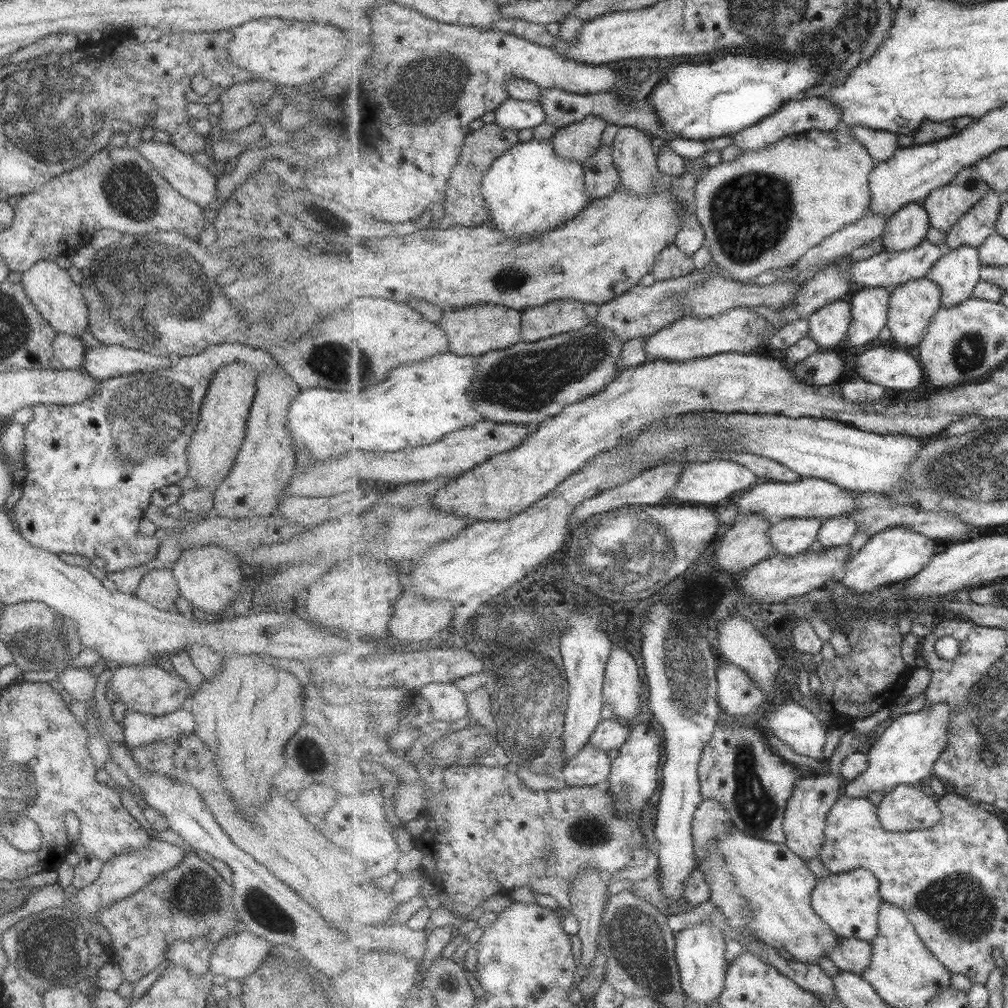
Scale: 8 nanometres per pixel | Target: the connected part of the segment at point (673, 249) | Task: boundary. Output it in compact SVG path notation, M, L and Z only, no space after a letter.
M673 243L660 252L652 274L656 281L665 281L687 276L695 271L694 268L693 258Z

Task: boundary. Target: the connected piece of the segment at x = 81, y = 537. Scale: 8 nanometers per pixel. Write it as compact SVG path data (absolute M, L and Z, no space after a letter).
M219 343L210 344L198 353L189 356L176 356L171 360L172 365L169 368L153 369L152 371L130 372L119 376L109 377L108 379L99 380L96 386L96 392L91 393L85 400L75 404L56 405L56 404L35 404L30 407L32 419L24 426L24 461L27 467L27 473L19 482L21 484L21 493L19 499L15 502L12 509L8 511L15 528L19 535L34 548L41 548L46 552L59 556L61 553L77 554L77 556L85 556L91 560L97 569L106 572L115 572L125 570L125 568L133 568L133 566L141 566L149 563L159 550L160 542L152 537L141 536L137 531L137 526L144 517L146 506L149 505L149 497L155 490L161 486L169 486L176 484L184 478L189 470L186 459L186 450L190 436L195 432L200 406L207 390L207 385L211 380L212 374L220 369L224 364L233 361L243 361L250 364L256 376L261 371L266 371L271 367L274 371L281 371L281 366L274 358L263 349L247 346L241 343Z

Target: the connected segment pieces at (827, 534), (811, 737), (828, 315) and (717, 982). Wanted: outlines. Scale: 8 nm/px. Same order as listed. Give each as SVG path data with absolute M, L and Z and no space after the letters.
M849 515L826 519L818 537L818 545L825 549L843 548L859 531L859 524Z
M798 702L767 705L757 716L758 727L774 734L795 753L810 756L821 762L828 726Z
M836 300L817 310L807 318L809 337L815 339L824 350L839 346L848 338L853 323L852 303Z
M706 920L701 924L677 932L676 939L676 959L680 966L683 991L695 1005L711 1005L725 991L728 975L725 940L728 938L718 926L714 925L712 920Z

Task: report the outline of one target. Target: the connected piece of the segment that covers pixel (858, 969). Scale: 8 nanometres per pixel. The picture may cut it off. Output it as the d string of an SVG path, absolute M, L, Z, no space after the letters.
M839 937L838 945L828 952L828 958L839 970L861 975L870 965L872 944L858 938Z

